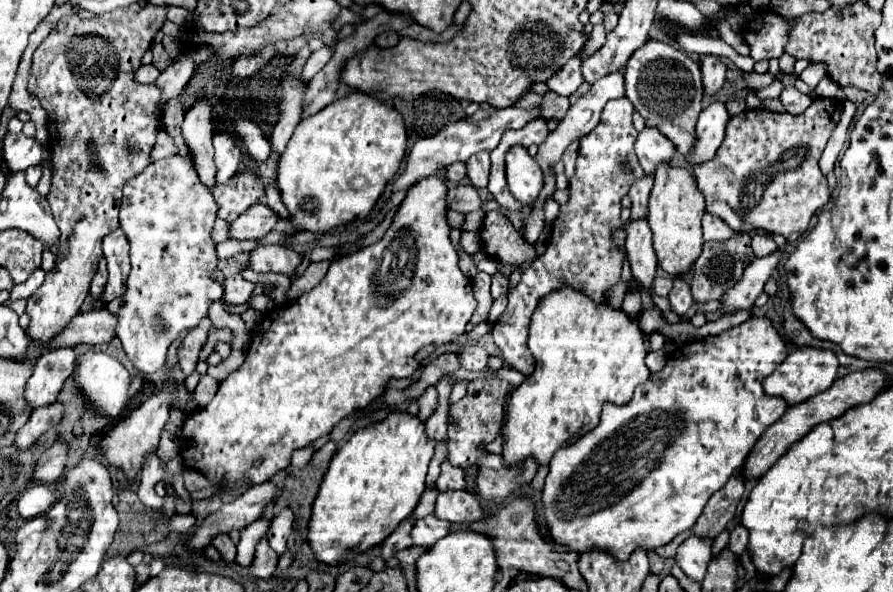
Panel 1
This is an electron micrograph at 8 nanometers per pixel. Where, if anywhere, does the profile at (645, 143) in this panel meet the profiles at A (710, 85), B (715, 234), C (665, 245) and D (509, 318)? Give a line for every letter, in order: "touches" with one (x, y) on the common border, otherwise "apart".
A: apart
B: apart
C: touches (659, 164)
D: touches (636, 154)

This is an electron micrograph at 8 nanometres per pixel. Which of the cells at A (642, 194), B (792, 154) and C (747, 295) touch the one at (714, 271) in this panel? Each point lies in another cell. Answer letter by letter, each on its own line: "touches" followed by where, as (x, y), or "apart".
A: apart
B: touches (741, 231)
C: touches (738, 279)

